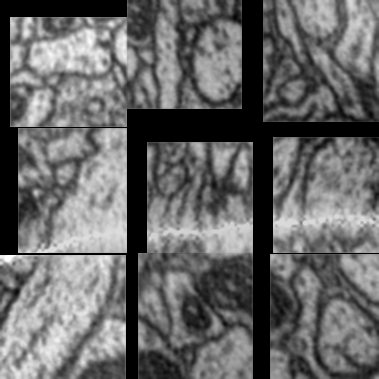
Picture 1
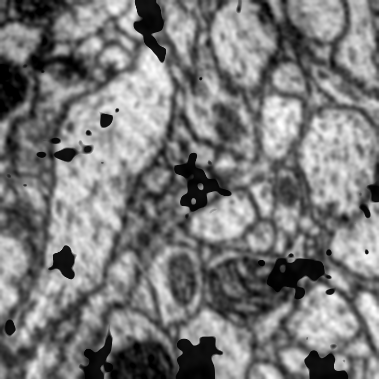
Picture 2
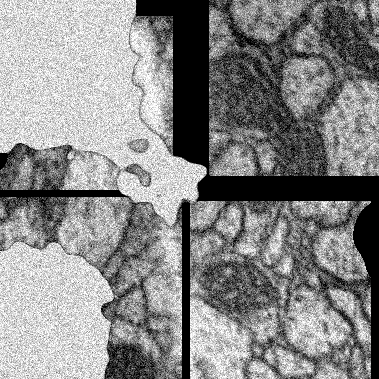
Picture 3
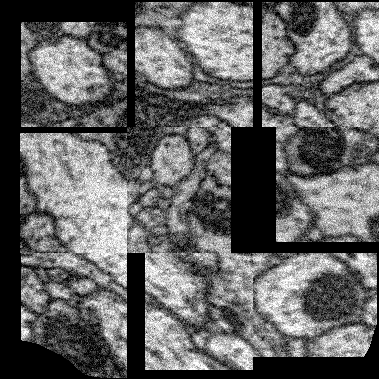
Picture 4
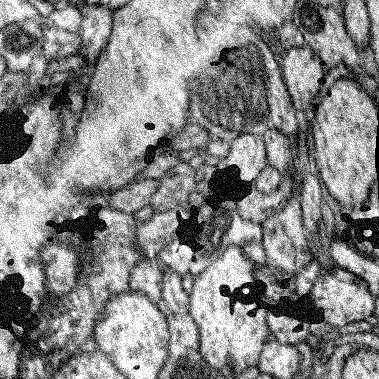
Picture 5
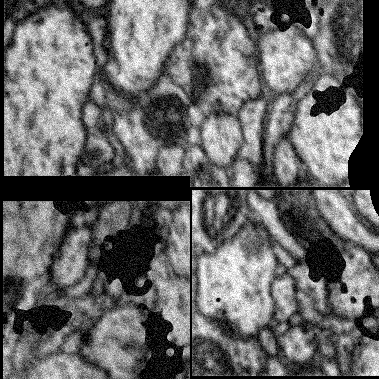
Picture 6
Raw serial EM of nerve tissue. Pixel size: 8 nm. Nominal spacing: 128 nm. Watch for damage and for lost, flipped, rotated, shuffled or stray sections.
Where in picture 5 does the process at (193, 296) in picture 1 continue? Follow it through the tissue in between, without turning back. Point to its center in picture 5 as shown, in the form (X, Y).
(213, 227)

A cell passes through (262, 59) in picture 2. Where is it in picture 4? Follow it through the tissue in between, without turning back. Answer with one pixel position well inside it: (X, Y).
(67, 69)

